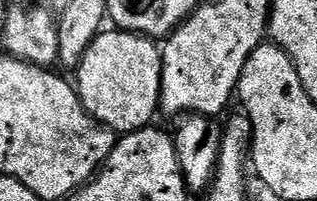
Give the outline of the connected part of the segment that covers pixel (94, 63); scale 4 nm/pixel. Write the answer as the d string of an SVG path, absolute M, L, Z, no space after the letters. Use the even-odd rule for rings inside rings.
M104 31L92 41L85 51L83 62L77 70L77 88L79 98L83 104L83 110L101 125L116 134L132 133L138 129L148 128L155 117L155 112L160 112L159 92L161 91L161 79L163 78L163 58L161 49L152 38L143 37L140 33L126 31Z

